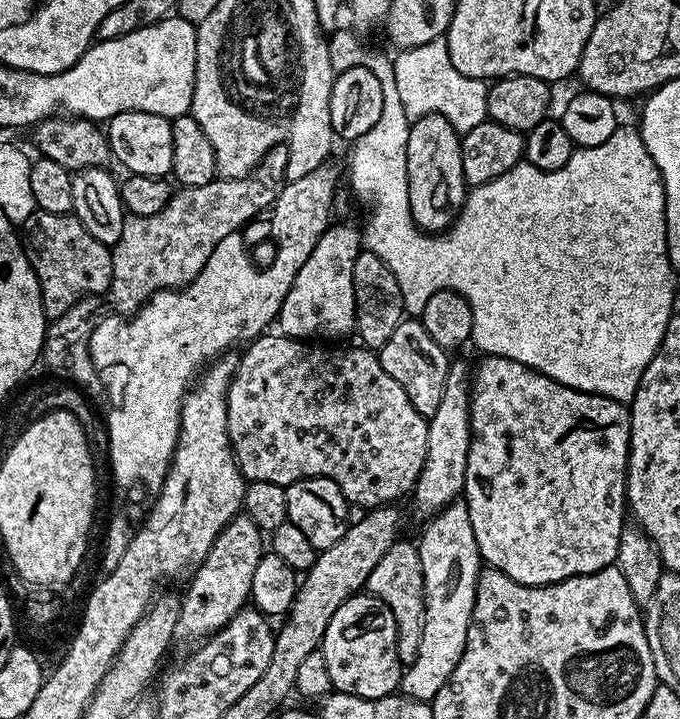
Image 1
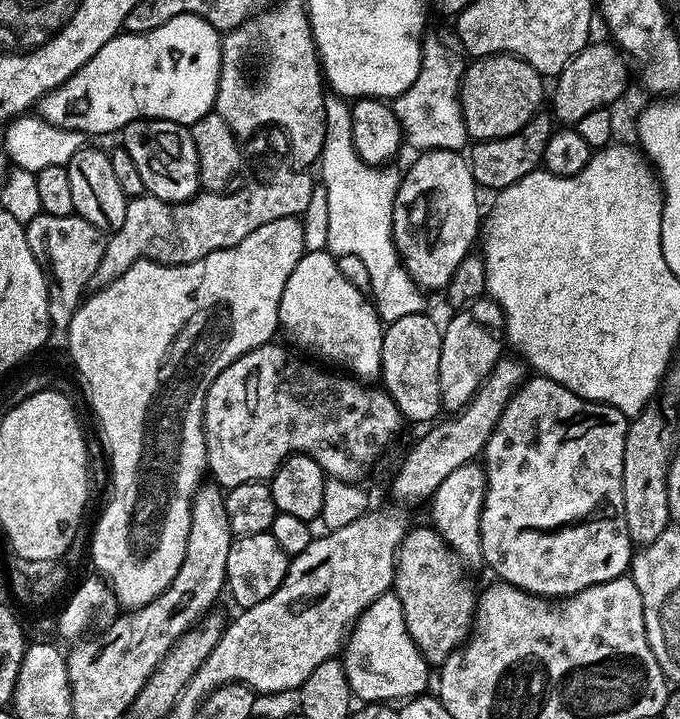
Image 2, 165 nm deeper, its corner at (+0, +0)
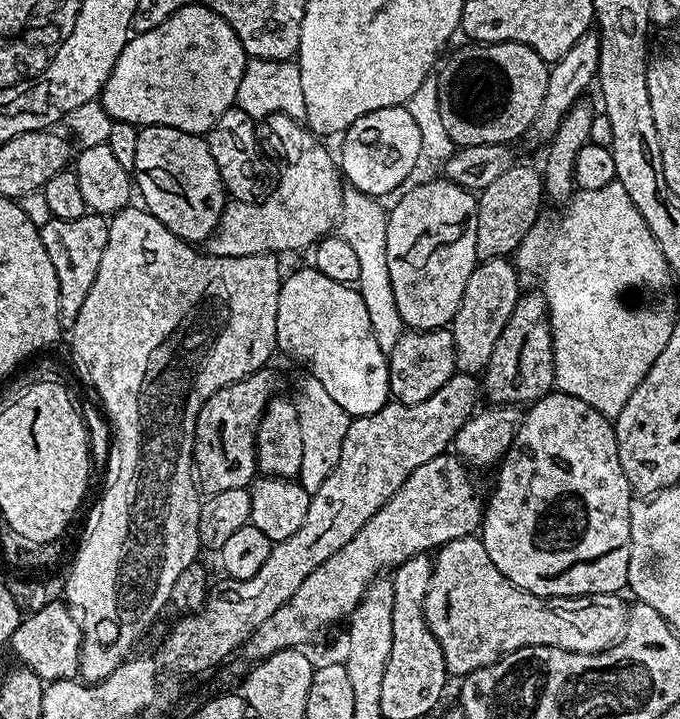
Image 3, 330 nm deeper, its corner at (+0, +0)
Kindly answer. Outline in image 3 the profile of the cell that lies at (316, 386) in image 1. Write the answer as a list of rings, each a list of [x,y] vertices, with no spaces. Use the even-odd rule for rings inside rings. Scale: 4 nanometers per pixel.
[[[268,366],[259,368],[254,374],[227,384],[202,406],[196,419],[192,463],[199,487],[205,493],[248,488],[257,479],[256,431],[268,401],[277,391],[276,376],[270,369]]]

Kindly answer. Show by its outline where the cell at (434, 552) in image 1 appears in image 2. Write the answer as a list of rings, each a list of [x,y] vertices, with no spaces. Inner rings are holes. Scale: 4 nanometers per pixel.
[[[469,462],[458,466],[451,472],[442,486],[433,494],[430,501],[432,507],[431,527],[448,543],[449,548],[460,557],[465,565],[480,564],[480,519],[486,494],[486,474],[479,463]]]

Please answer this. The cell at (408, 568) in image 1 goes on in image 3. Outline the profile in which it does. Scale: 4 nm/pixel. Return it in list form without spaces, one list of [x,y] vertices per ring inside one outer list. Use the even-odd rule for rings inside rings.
[[[473,534],[466,538],[458,538],[454,542],[441,544],[435,553],[432,562],[430,590],[426,590],[424,617],[426,618],[426,626],[430,626],[430,634],[434,634],[438,646],[442,646],[442,658],[446,662],[446,670],[449,677],[463,678],[470,675],[474,670],[478,670],[482,666],[490,666],[495,660],[501,660],[506,654],[526,646],[554,646],[562,650],[570,650],[571,653],[598,653],[609,648],[609,646],[615,644],[623,636],[625,626],[628,624],[629,605],[621,598],[622,596],[619,593],[610,592],[599,592],[598,594],[588,596],[554,596],[548,599],[530,594],[526,590],[514,586],[514,582],[510,582],[510,578],[506,578],[502,574],[502,570],[498,570],[498,566],[494,566],[494,562],[490,562],[483,539],[479,535]]]

